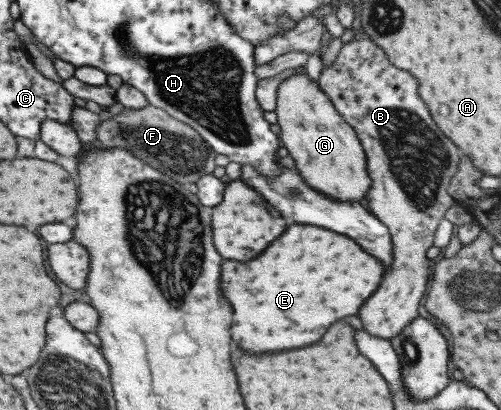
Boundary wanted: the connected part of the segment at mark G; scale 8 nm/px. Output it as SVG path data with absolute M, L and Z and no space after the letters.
M297 73L285 79L278 89L277 109L282 128L281 139L284 146L293 156L304 181L315 190L337 198L340 201L363 202L369 190L371 179L366 169L366 154L356 132L337 112L330 96L313 81L307 73Z

